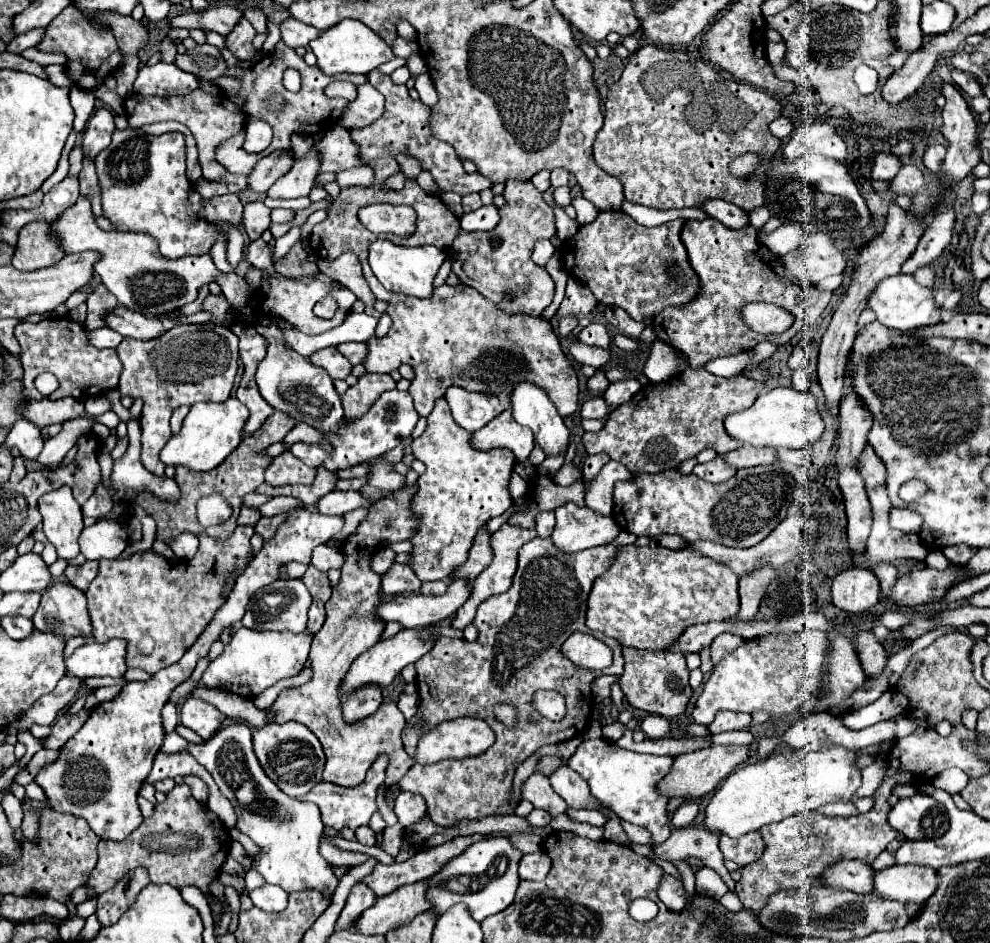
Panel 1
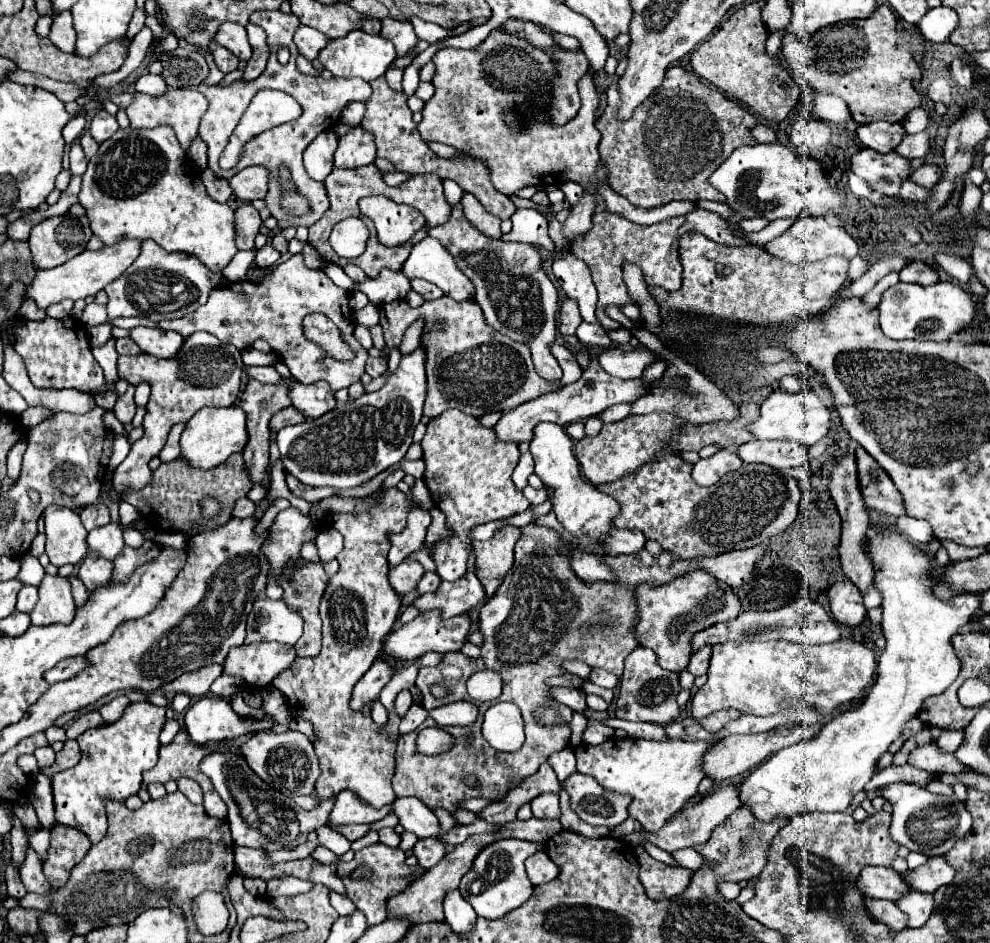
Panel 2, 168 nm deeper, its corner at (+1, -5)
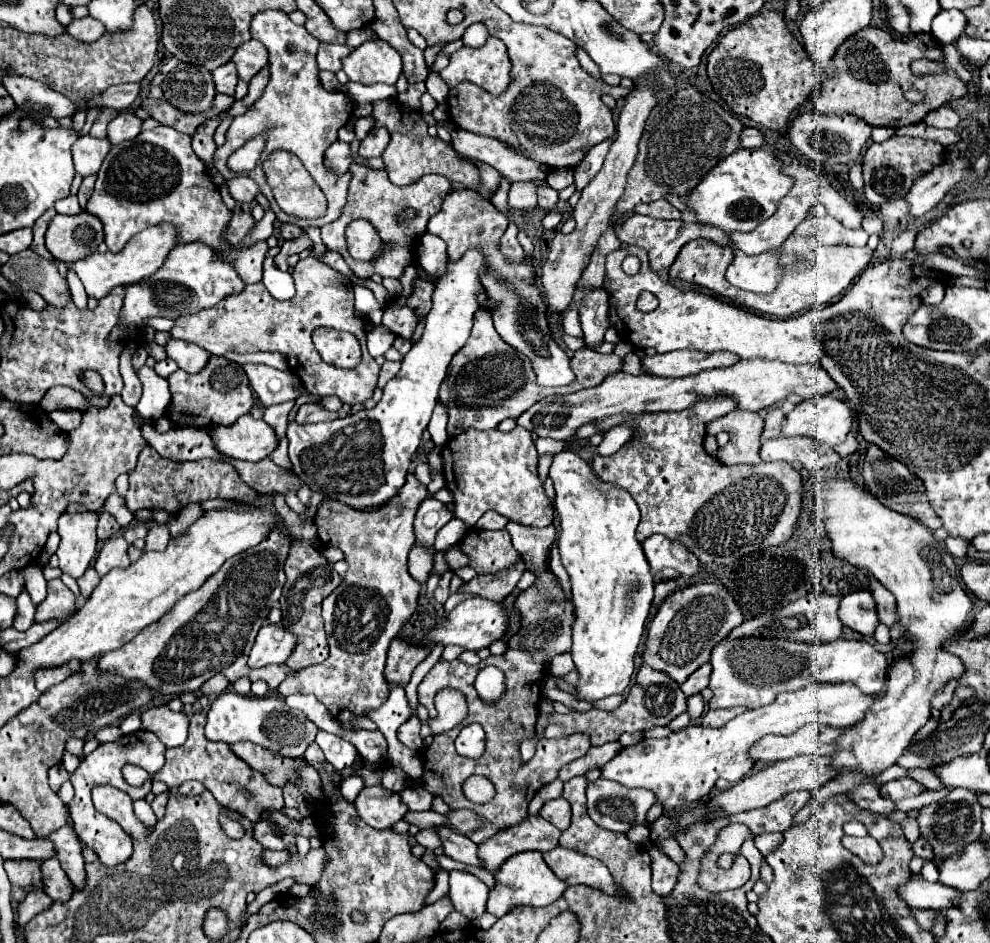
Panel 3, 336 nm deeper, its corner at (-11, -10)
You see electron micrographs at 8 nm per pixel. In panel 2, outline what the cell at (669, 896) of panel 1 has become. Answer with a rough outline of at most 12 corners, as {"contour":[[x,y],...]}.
{"contour":[[635,848],[641,884],[651,900],[687,890],[693,870],[657,862]]}

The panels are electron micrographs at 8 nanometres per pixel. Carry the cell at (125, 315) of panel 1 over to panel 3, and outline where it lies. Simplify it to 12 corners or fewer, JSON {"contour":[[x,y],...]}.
{"contour":[[171,339],[165,349],[187,373],[199,373],[211,359],[195,343]]}

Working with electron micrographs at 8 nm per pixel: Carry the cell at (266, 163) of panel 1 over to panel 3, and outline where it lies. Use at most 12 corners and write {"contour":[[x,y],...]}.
{"contour":[[247,175],[227,181],[235,201],[251,203],[259,193]]}

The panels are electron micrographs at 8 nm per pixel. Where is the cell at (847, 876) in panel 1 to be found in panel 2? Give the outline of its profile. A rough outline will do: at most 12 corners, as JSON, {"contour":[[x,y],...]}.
{"contour":[[865,866],[857,888],[865,898],[899,900],[909,890],[891,868]]}

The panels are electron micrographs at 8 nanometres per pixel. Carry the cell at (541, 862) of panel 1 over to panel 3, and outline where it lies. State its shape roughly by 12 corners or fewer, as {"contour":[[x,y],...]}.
{"contour":[[557,845],[545,863],[569,885],[623,895],[605,863]]}

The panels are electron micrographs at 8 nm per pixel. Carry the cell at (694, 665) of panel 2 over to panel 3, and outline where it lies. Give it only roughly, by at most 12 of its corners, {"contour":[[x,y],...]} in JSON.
{"contour":[[711,665],[699,667],[681,691],[691,697],[709,685]]}

